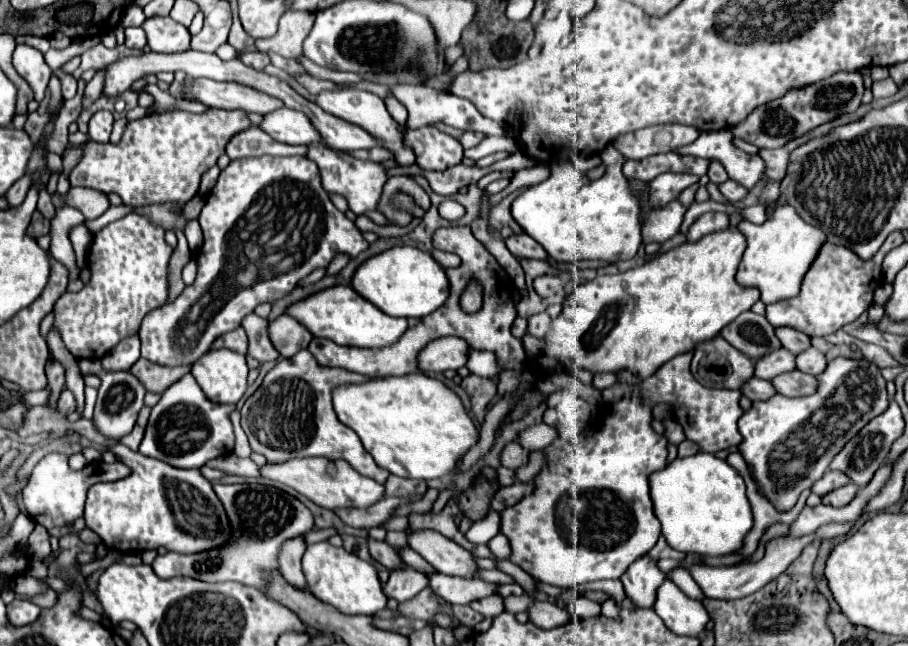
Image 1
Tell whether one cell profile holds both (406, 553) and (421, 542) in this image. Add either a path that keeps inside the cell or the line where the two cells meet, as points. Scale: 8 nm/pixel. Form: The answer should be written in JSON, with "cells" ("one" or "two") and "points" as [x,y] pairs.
{"cells":"two","points":[[407,545],[418,552],[435,571]]}

